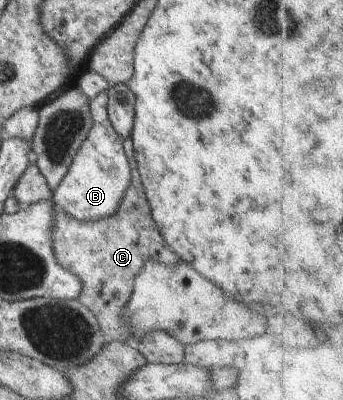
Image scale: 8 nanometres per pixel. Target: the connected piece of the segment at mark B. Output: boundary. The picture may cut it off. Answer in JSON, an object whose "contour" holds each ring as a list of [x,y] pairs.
{"contour":[[[106,90],[89,100],[93,127],[52,195],[52,200],[63,207],[67,215],[81,223],[111,217],[119,209],[131,181],[132,168],[123,150],[123,140],[115,133],[109,121],[108,97]]]}

